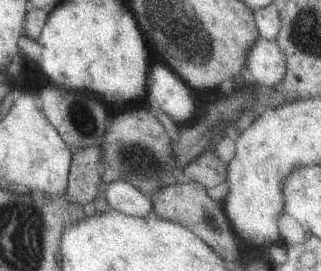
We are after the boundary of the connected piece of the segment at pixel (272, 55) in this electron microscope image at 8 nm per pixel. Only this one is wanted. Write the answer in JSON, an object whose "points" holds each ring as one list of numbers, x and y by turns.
{"points":[[259,36,253,48,247,54,247,80,251,80,257,88,271,90,279,86,285,78,287,60,277,42,269,42]]}

